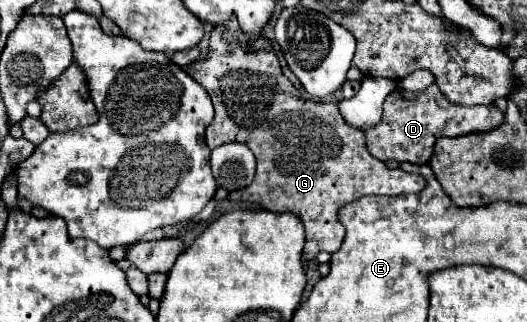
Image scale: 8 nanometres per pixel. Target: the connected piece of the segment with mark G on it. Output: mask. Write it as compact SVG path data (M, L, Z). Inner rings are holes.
M231 19L225 27L219 25L211 31L209 53L203 61L187 65L185 71L205 87L213 105L215 117L205 131L205 143L209 149L215 149L223 143L245 143L257 157L257 175L255 181L243 191L233 191L231 199L259 203L275 213L293 213L301 219L305 227L305 247L303 259L311 261L319 251L335 253L341 247L345 237L345 227L337 219L337 211L347 201L359 199L363 195L403 195L403 193L419 193L425 187L425 179L421 175L405 173L401 169L389 169L383 161L371 157L365 145L365 133L347 125L333 103L305 101L299 97L299 91L293 83L281 73L279 59L273 51L273 45L259 37L251 47L245 41L239 23Z

